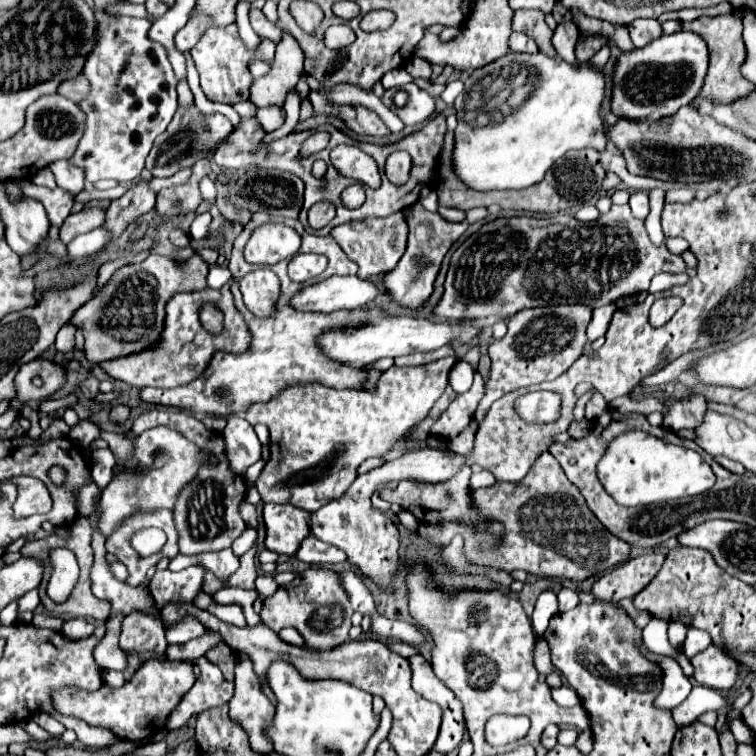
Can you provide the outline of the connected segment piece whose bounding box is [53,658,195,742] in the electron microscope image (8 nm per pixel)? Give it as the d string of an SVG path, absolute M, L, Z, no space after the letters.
M149 658L149 666L139 666L139 670L131 676L131 680L127 680L121 688L103 686L95 692L89 690L77 692L65 688L53 694L53 702L67 716L77 716L91 726L107 728L121 740L141 742L165 728L169 714L191 690L193 684L195 674L191 662L169 662L161 658Z

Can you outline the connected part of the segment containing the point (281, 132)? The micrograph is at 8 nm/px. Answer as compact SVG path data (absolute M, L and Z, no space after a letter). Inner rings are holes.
M293 88L287 95L283 110L286 113L286 120L284 125L272 132L266 134L263 139L265 145L269 144L273 140L277 140L292 132L294 128L297 126L299 121L299 113L300 113L300 101L299 101L299 94L296 88Z

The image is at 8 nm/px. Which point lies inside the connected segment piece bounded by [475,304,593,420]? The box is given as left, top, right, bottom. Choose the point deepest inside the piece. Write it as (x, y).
(541, 343)

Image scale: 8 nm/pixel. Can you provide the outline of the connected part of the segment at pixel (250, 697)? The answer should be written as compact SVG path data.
M239 654L235 666L235 694L229 700L229 714L249 734L251 748L257 754L273 752L271 742L263 736L263 728L267 728L271 716L275 716L275 708L261 692L253 664L243 654Z

